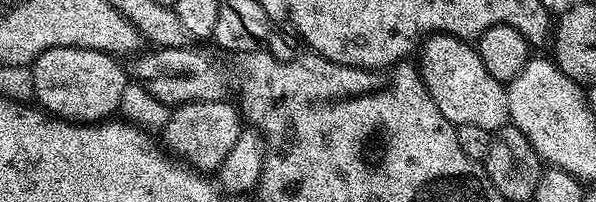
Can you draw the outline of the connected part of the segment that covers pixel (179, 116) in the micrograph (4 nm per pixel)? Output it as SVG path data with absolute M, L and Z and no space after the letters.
M231 100L187 101L172 109L170 119L164 124L162 136L179 158L200 171L219 170L234 149L242 128L242 113Z

